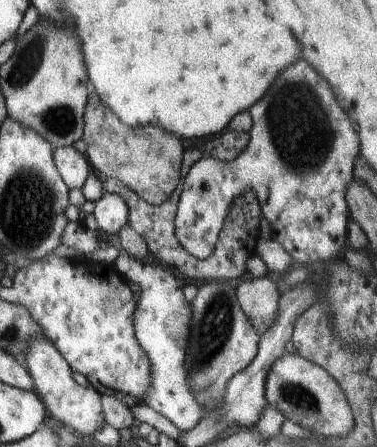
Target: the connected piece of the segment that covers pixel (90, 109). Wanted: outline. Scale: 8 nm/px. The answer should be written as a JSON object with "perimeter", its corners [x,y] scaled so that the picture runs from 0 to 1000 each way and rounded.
{"perimeter":[[[239,197],[225,239],[218,313],[231,324],[223,342],[244,380],[271,400],[308,398],[326,405],[350,427],[393,454],[424,459],[456,436],[483,394],[483,318],[475,306],[419,282],[340,284],[281,239]]]}

